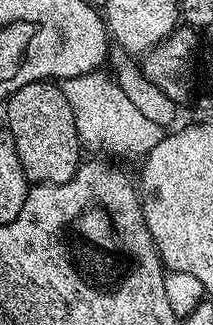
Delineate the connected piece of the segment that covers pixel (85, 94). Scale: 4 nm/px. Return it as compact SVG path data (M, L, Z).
M99 70L61 81L62 92L72 106L78 140L85 151L92 150L94 154L112 152L145 156L163 141L165 127L147 119L122 91L117 81L109 73L104 73Z

